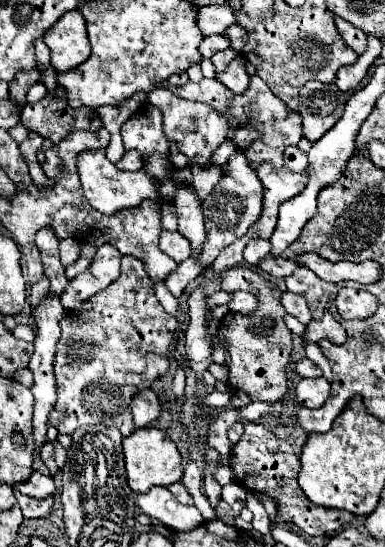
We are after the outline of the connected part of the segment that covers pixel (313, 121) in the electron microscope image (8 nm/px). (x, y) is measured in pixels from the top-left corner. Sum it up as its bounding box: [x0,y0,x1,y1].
[300,81,346,143]

